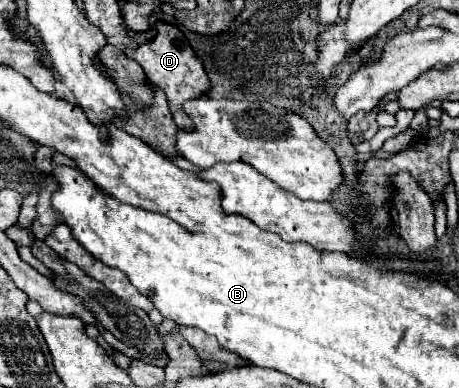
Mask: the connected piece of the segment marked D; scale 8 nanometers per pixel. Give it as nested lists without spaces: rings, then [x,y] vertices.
[[[157,23],[157,37],[151,43],[139,45],[139,49],[133,51],[131,55],[133,55],[133,61],[137,61],[143,67],[149,83],[165,91],[177,127],[179,129],[191,129],[191,119],[183,111],[183,103],[189,99],[205,95],[207,89],[211,87],[211,83],[209,83],[209,77],[203,69],[203,63],[195,57],[195,51],[191,49],[185,35],[173,25]]]

